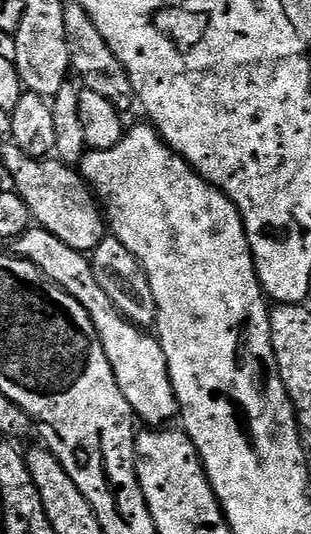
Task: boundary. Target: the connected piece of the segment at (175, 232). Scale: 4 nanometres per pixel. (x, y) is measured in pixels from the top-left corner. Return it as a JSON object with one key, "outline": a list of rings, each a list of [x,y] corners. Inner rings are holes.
{"outline":[[[143,125],[131,127],[112,149],[87,151],[80,164],[94,164],[94,155],[102,156],[102,160],[98,160],[98,164],[102,164],[102,188],[95,191],[95,195],[105,206],[109,231],[128,247],[145,270],[151,301],[156,304],[155,335],[162,332],[162,316],[170,316],[174,324],[182,324],[182,344],[198,344],[198,348],[182,348],[182,352],[230,352],[230,336],[226,336],[230,324],[226,324],[226,316],[250,316],[250,320],[262,320],[262,324],[268,324],[262,336],[266,336],[266,346],[271,346],[270,308],[258,280],[254,256],[250,253],[246,228],[238,208],[168,147],[151,125]],[[254,296],[258,296],[258,304],[266,304],[262,316],[258,316]],[[186,328],[202,332],[206,340],[190,340]]]}

